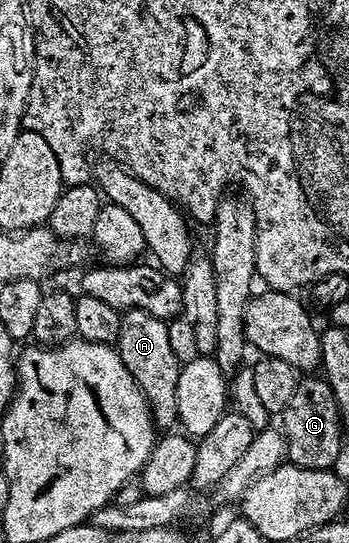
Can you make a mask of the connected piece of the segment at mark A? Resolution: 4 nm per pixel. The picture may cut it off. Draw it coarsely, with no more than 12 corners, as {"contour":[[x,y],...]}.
{"contour":[[122,312],[117,350],[167,433],[181,366],[168,320]]}

